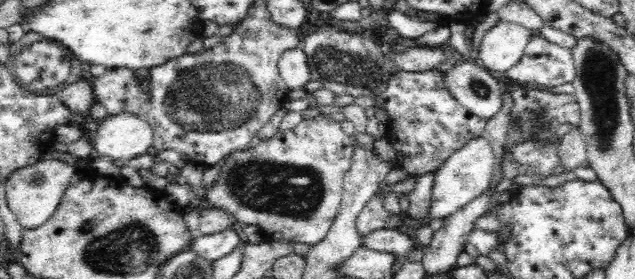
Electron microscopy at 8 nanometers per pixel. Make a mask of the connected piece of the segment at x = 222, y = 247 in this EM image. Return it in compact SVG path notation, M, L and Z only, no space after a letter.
M231 227L210 236L196 233L188 251L194 251L199 257L214 263L218 259L226 257L240 245L244 245L240 240L240 235L238 235L236 227Z

